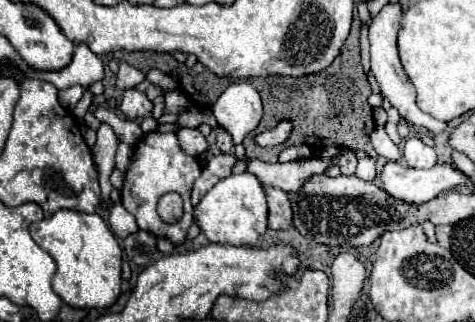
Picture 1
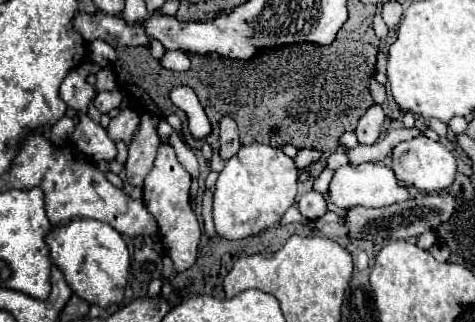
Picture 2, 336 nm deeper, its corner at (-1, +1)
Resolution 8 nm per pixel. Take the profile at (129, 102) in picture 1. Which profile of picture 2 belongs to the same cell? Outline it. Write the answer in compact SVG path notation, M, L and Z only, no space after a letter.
M124 107L108 125L108 135L112 141L124 141L124 143L130 143L130 139L134 137L136 129L140 125L140 115L130 109L130 107Z

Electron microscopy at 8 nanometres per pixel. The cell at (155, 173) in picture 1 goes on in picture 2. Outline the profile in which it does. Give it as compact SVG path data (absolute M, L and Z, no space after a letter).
M162 143L158 147L158 155L154 161L152 171L148 173L144 181L144 203L150 215L158 223L158 235L162 241L162 247L166 255L174 261L176 271L186 271L196 261L196 251L200 245L202 229L196 219L196 213L190 207L190 173L182 167L182 163L176 159L176 151L170 143Z

